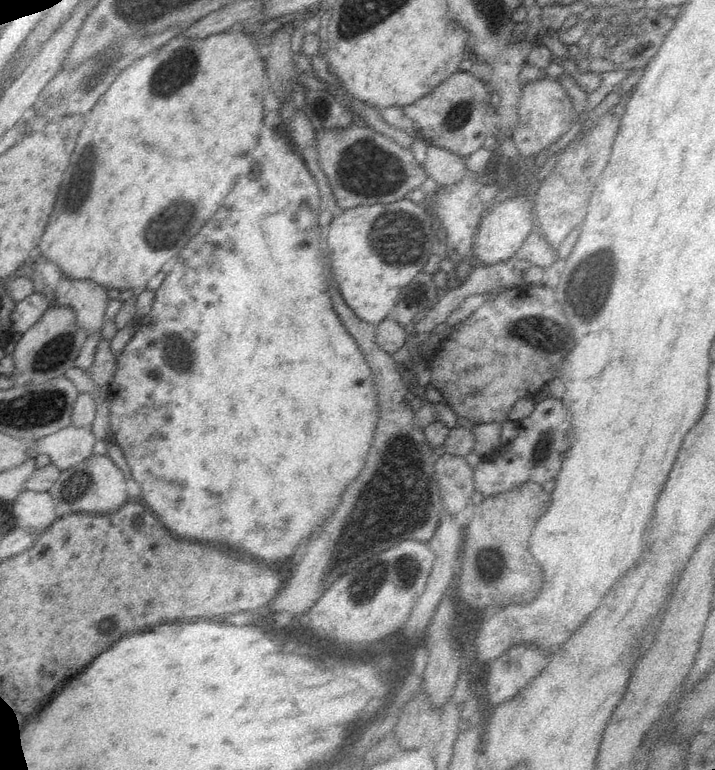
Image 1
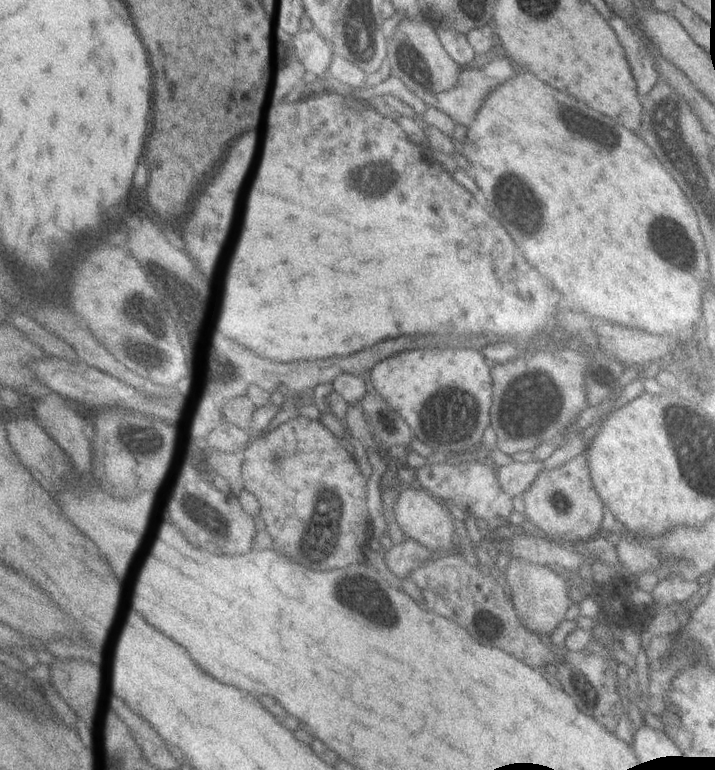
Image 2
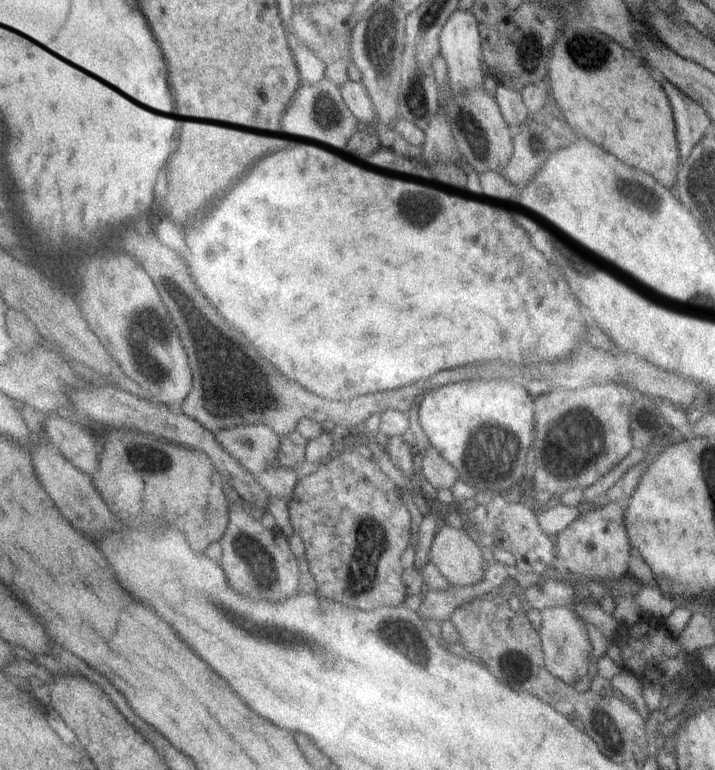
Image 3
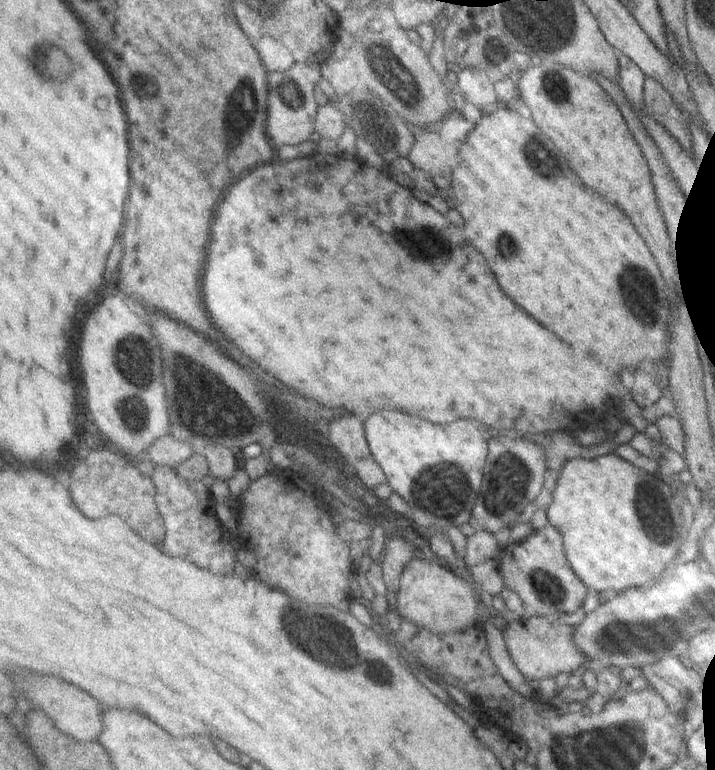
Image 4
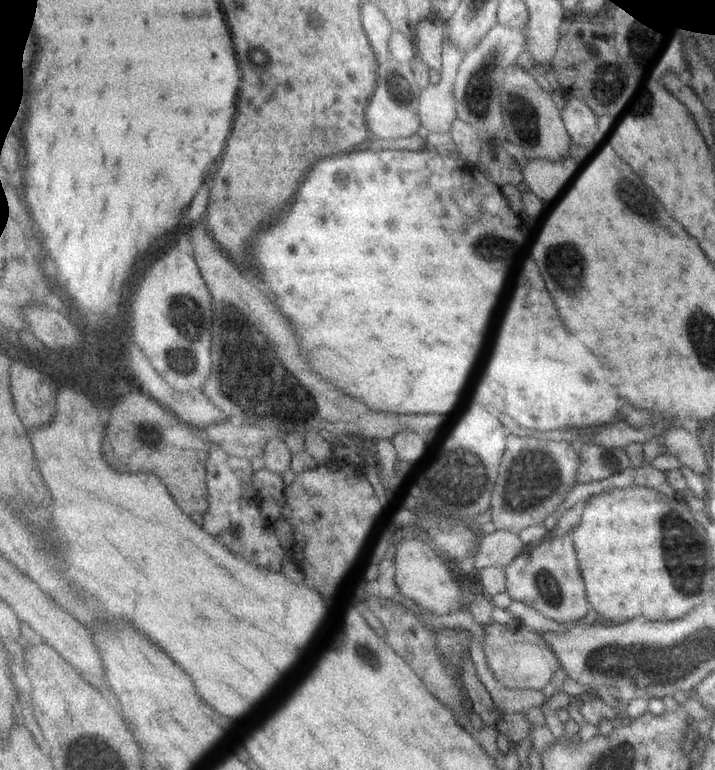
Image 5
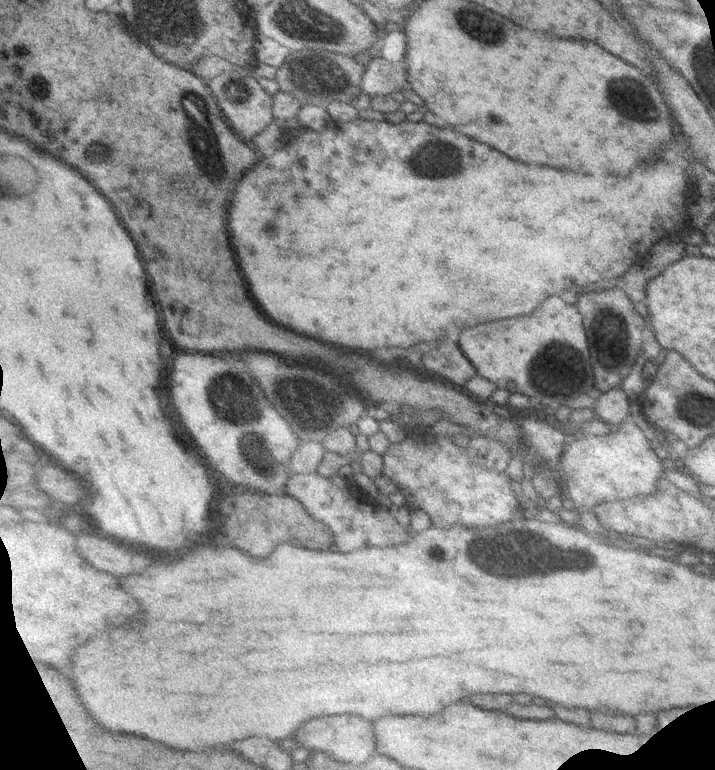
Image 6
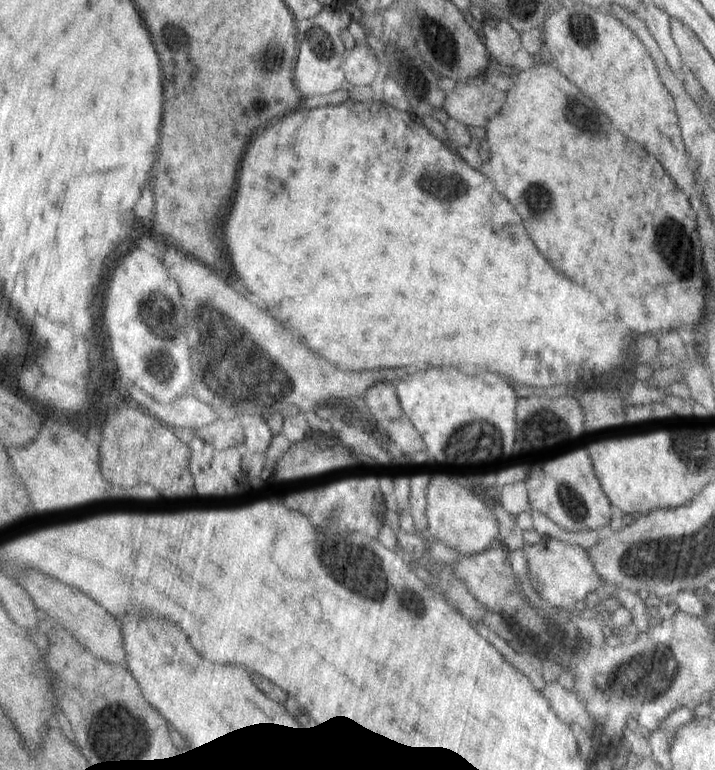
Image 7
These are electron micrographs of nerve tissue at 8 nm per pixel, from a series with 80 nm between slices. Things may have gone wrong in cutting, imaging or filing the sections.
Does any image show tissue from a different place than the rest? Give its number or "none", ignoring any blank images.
none

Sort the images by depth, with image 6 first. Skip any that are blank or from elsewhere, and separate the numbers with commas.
6, 4, 7, 5, 1, 2, 3

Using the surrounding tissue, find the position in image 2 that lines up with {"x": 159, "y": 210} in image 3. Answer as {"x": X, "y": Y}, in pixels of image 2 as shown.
{"x": 136, "y": 191}

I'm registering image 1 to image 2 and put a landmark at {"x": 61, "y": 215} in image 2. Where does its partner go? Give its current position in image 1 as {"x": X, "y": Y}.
{"x": 288, "y": 688}

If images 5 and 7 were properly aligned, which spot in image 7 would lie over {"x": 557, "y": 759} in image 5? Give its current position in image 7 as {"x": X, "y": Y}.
{"x": 602, "y": 672}

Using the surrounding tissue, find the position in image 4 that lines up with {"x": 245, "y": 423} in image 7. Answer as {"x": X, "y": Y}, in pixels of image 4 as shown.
{"x": 211, "y": 459}

